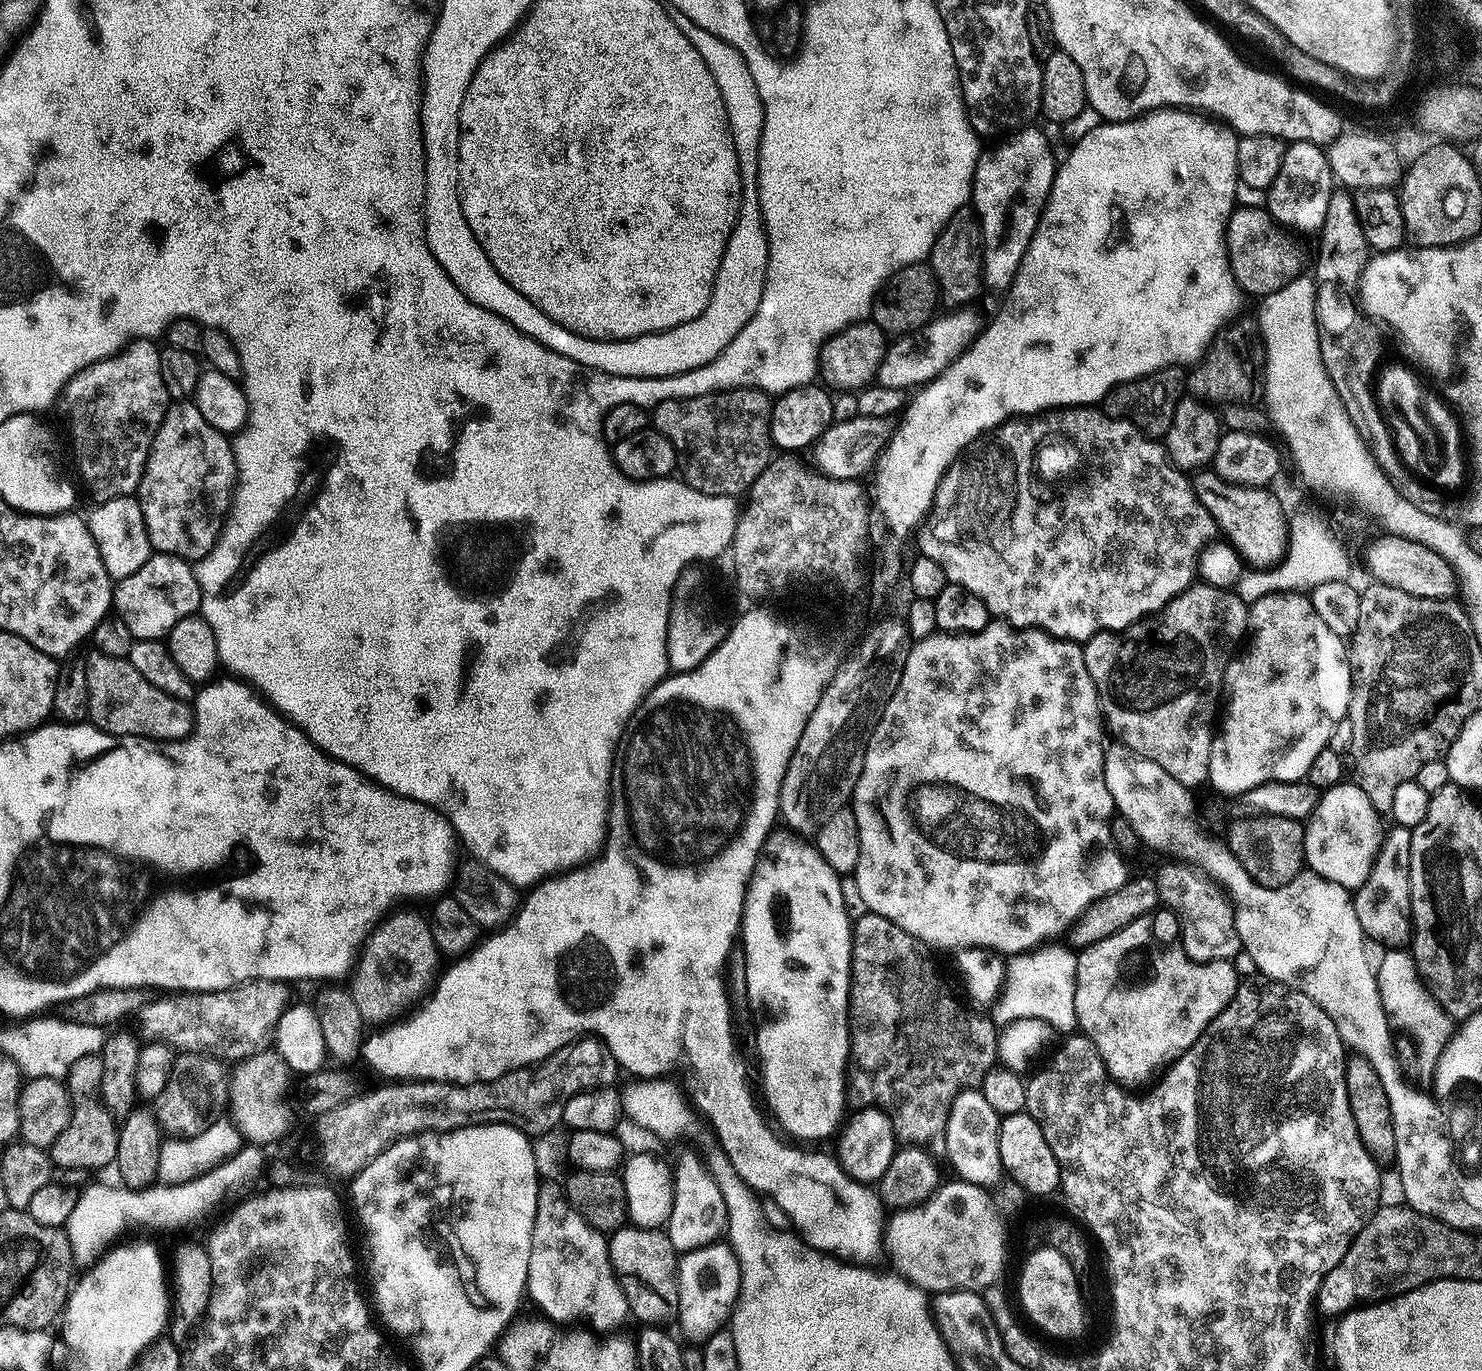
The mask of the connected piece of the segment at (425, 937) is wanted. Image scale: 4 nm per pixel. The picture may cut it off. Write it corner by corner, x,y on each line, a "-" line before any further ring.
399,912
389,915
376,925
371,935
364,941
364,947
360,950
350,976
350,981
352,980
350,991
354,1002
358,1005
358,1014
362,1014
362,1018
369,1025
384,1026
389,1022
399,1021
407,1008
415,1009
431,993
442,968
442,963
440,964
442,956
436,950
431,923
425,917
423,920
416,912

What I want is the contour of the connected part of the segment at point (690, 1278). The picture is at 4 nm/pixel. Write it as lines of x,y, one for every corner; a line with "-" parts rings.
717,1242
707,1244
683,1253
676,1265
678,1274
678,1325
679,1335
688,1342
705,1342
712,1335
723,1329
732,1319
732,1309
736,1307
736,1299
740,1296
740,1263
734,1254
731,1244

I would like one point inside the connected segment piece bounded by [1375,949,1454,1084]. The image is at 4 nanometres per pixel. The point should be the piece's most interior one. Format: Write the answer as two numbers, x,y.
1411,1009

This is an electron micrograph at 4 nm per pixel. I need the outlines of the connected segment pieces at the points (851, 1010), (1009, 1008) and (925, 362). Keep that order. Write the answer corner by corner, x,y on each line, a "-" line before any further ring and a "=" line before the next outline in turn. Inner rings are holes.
865,911
863,916
855,917
852,926
852,981
848,991
848,1038
850,1047
850,1079
846,1084
846,1096
856,1106
875,1106
883,1108
884,1113
890,1118
890,1122
896,1131
897,1141
904,1146
915,1146
923,1148
940,1158
945,1155
946,1130
948,1126
948,1115
952,1109
954,1098
965,1090
975,1089
984,1083
988,1071
997,1067
998,1053
996,1042
998,1039
998,1024
991,1015
983,1016
980,1012
971,1012
954,993
948,989
946,981
940,977
940,968
932,961
933,953
928,945
922,943
918,938
906,934
902,926
894,926
886,918
878,914
=
1052,942
1047,946
1037,946
1013,955
1007,961
1004,986
995,1005
997,1008
994,1016
997,1021
1011,1022
1022,1018
1038,1018
1046,1021
1057,1033
1072,1034
1077,1031
1074,1010
1077,953
1071,947
1063,947
1059,948
1056,942
=
960,306
952,312
930,320
919,331
897,337
888,347
882,366
877,372
877,383
900,391
918,388
940,376
973,344
983,331
984,318
972,306

